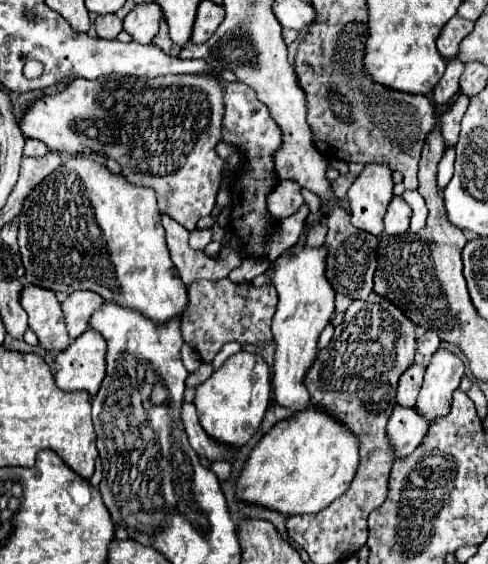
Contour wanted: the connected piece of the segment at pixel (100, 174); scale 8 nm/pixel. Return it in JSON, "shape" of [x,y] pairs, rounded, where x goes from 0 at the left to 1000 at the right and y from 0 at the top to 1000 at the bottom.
{"shape":[[[152,277],[66,337],[37,390],[37,433],[61,504],[139,521],[189,514],[217,535],[283,550],[320,578],[381,557],[385,511],[348,461],[311,337],[225,309],[184,280]]]}

